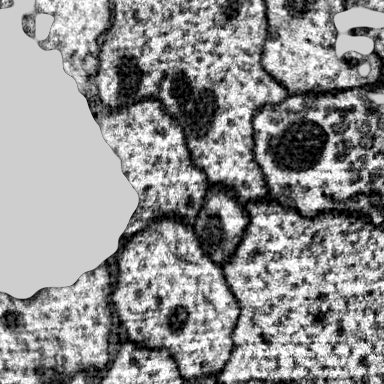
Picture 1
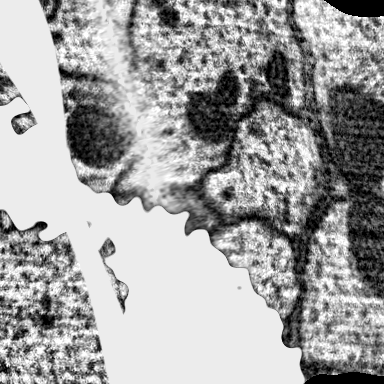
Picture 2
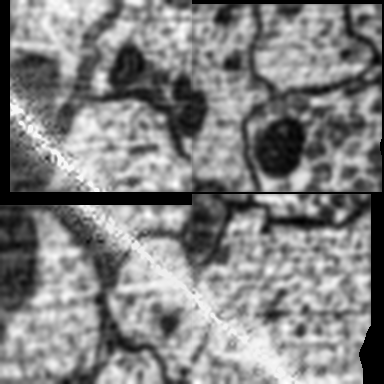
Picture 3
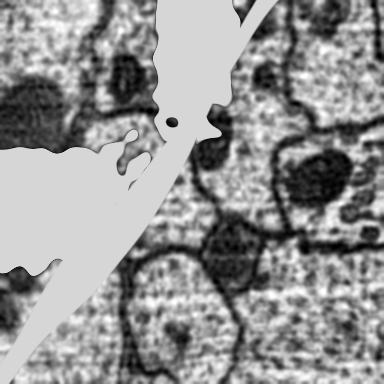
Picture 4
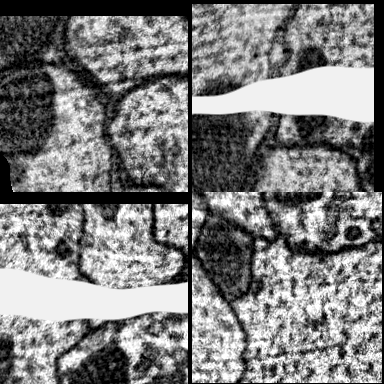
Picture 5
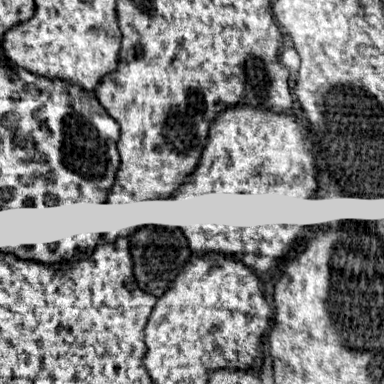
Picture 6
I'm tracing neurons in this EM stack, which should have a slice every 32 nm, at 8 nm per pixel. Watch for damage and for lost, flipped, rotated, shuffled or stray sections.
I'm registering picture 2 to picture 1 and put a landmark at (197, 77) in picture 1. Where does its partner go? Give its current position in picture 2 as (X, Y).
(209, 76)

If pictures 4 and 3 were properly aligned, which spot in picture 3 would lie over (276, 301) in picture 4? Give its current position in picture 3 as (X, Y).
(229, 280)

